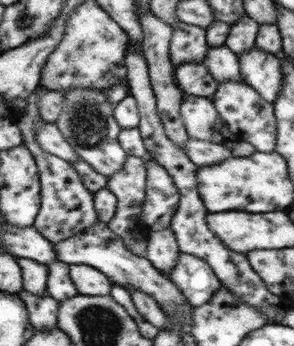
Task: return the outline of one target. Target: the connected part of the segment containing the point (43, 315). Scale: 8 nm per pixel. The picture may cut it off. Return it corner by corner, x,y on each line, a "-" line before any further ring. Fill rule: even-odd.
24,289
20,291
19,297
24,300
28,308
28,316
35,330
48,330
57,328
58,311
60,302
53,299
48,293
33,295

